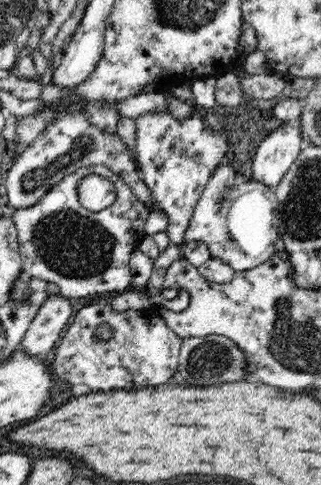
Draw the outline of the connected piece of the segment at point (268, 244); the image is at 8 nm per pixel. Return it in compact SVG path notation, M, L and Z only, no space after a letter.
M230 164L213 170L190 219L185 240L208 245L214 258L221 258L236 272L264 264L281 246L278 199L275 191L254 179L244 178Z

